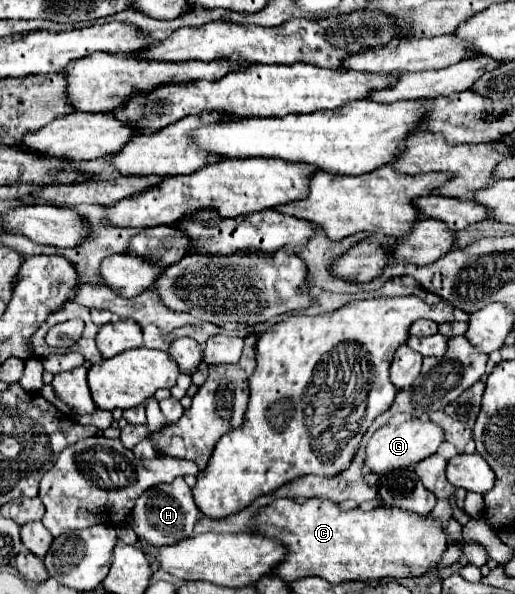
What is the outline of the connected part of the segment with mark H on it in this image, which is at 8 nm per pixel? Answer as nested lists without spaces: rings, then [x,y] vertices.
[[[182,477],[174,479],[174,483],[156,485],[146,493],[142,493],[142,497],[136,501],[136,507],[130,513],[130,523],[138,539],[144,545],[154,545],[154,547],[168,547],[168,545],[176,545],[182,539],[188,539],[198,519],[200,519],[200,511],[194,503],[190,487]]]

